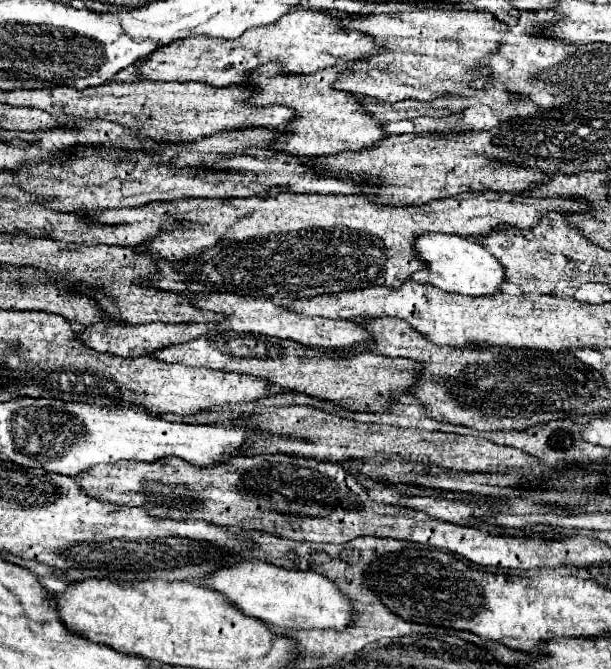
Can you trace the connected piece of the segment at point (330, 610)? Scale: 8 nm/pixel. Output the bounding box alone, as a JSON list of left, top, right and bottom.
[205,560,355,630]

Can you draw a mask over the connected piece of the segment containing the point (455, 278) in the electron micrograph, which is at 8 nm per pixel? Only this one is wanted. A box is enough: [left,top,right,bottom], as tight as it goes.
[415,234,507,296]

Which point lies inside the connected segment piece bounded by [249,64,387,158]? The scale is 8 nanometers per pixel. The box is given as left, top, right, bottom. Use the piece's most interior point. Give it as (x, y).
(330, 121)

